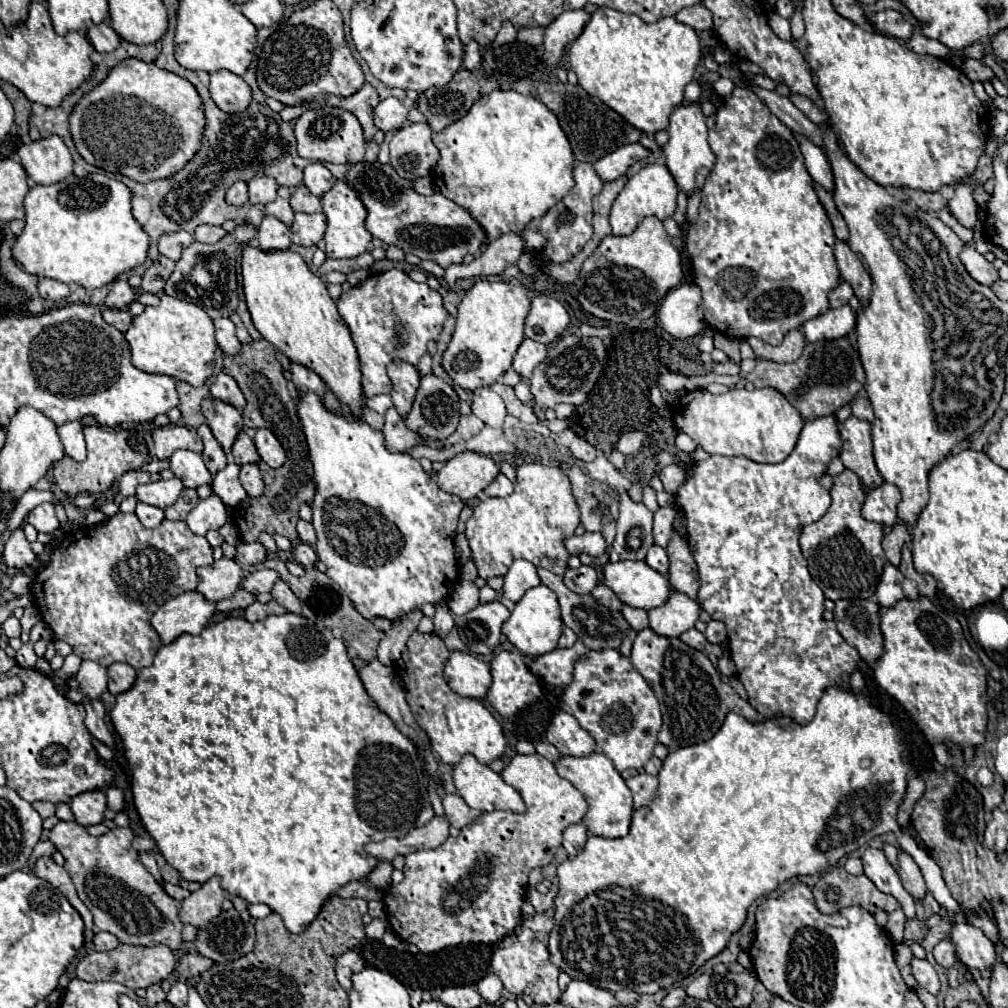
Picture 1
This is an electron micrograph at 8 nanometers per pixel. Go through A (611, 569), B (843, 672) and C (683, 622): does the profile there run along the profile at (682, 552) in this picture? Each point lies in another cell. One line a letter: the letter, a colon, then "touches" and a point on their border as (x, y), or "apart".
A: touches (669, 582)
B: touches (696, 567)
C: touches (684, 593)

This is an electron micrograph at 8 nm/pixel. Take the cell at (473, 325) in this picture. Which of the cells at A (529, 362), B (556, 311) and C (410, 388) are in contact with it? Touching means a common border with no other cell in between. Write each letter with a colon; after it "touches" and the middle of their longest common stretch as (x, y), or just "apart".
A: touches (515, 352)
B: touches (525, 317)
C: apart

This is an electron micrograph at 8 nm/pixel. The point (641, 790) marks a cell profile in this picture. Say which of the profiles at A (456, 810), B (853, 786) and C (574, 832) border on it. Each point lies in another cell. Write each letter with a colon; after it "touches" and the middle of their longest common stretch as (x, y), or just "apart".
A: apart
B: touches (653, 795)
C: apart

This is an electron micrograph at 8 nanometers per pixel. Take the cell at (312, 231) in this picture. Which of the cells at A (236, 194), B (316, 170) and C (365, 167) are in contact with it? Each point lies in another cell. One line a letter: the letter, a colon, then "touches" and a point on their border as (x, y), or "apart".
A: apart
B: apart
C: apart

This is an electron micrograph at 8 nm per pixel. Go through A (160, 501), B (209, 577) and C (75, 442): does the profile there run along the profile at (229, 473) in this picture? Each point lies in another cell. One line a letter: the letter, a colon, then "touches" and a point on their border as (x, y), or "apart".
A: apart
B: apart
C: apart

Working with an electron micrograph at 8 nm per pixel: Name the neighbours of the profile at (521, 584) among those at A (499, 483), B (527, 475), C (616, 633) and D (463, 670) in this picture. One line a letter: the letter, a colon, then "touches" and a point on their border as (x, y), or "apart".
A: apart
B: touches (519, 559)
C: touches (537, 575)
D: apart

